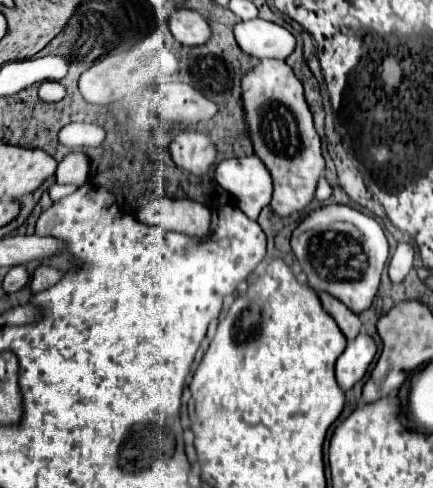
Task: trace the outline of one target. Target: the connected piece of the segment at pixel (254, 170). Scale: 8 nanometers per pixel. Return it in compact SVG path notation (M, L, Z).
M256 156L222 160L220 164L216 164L214 178L224 190L236 196L238 206L250 220L256 220L260 210L270 204L270 174L262 160Z

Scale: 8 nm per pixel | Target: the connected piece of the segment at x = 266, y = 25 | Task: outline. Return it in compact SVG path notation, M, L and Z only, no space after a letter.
M262 18L238 22L234 26L234 36L242 52L256 58L286 60L296 46L296 38L284 26Z

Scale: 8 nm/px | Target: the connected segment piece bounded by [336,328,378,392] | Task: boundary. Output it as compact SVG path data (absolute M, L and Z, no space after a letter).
M362 328L354 342L348 342L344 354L336 360L336 380L340 388L350 390L366 374L370 362L376 356L376 340Z

